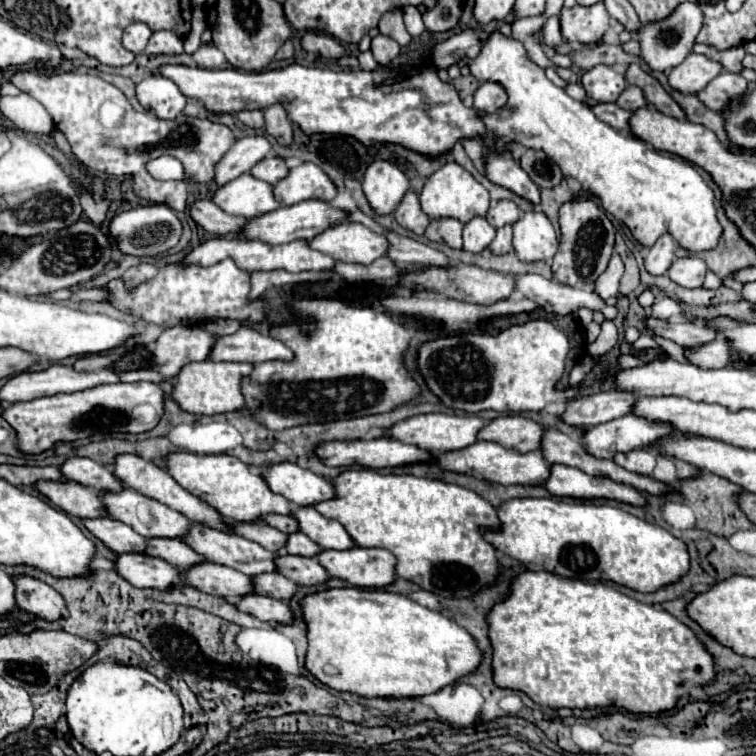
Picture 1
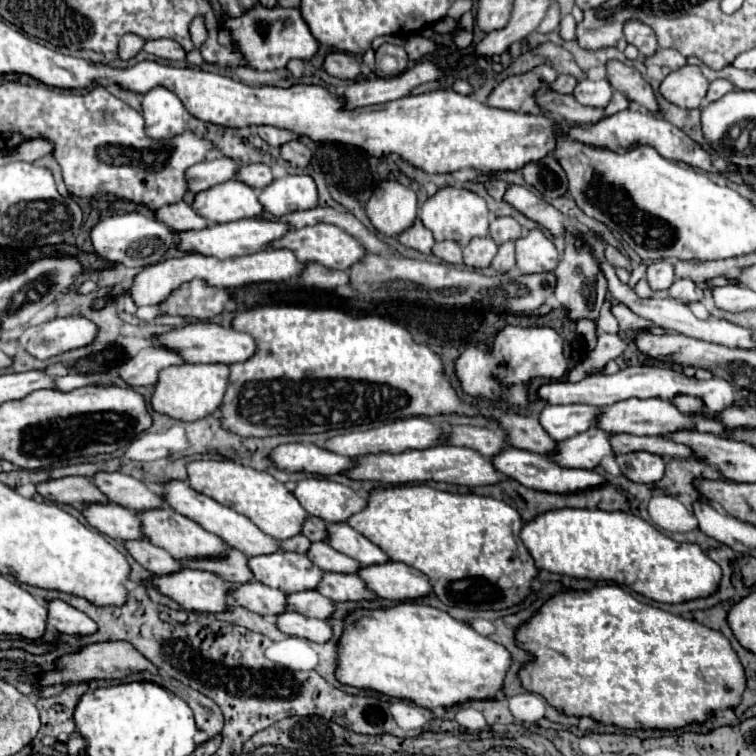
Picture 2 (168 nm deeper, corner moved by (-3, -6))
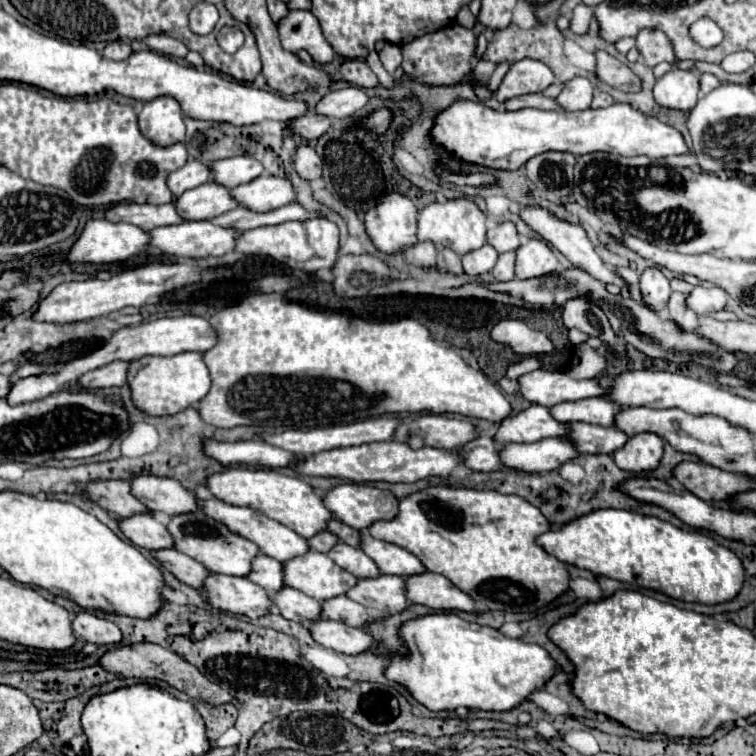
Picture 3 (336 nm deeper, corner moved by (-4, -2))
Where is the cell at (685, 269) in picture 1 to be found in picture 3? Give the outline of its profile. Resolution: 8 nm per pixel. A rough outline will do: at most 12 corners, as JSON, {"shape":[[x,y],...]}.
{"shape":[[673,292],[669,316],[679,328],[697,330],[699,316],[683,304],[687,294]]}

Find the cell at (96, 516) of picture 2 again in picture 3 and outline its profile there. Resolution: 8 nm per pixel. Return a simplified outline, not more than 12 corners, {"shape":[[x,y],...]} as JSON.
{"shape":[[153,516],[121,520],[123,534],[139,548],[173,548],[167,526]]}

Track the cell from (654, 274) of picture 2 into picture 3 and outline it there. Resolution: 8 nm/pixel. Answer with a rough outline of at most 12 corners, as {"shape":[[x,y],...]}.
{"shape":[[647,268],[641,274],[641,300],[661,312],[671,290],[661,270]]}

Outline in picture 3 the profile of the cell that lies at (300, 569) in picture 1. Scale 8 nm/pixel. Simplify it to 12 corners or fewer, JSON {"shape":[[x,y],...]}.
{"shape":[[405,578],[359,580],[347,596],[377,612],[399,614],[411,604]]}

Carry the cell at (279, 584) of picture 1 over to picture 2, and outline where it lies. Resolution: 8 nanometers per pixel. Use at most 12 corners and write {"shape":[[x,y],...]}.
{"shape":[[316,590],[286,594],[288,608],[328,620],[334,602]]}

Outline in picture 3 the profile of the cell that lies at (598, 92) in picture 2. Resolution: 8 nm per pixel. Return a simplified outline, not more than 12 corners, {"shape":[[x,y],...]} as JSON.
{"shape":[[573,78],[555,98],[561,110],[587,110],[593,84]]}

